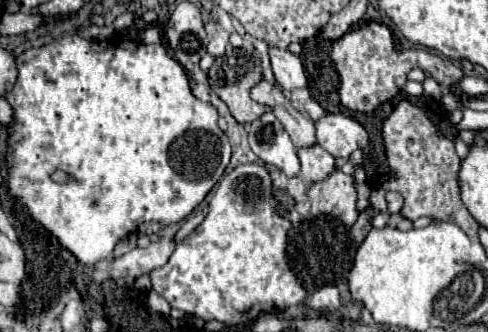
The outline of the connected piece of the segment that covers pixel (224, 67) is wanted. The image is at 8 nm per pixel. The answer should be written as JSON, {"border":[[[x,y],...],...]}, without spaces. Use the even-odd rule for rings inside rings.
{"border":[[[229,46],[225,56],[217,58],[209,70],[209,84],[213,88],[213,92],[229,106],[233,118],[241,124],[249,124],[253,120],[257,120],[263,112],[269,112],[271,108],[265,104],[259,104],[251,98],[251,88],[257,86],[261,82],[261,68],[257,66],[257,60],[251,52],[247,52],[245,48],[233,48]]]}

